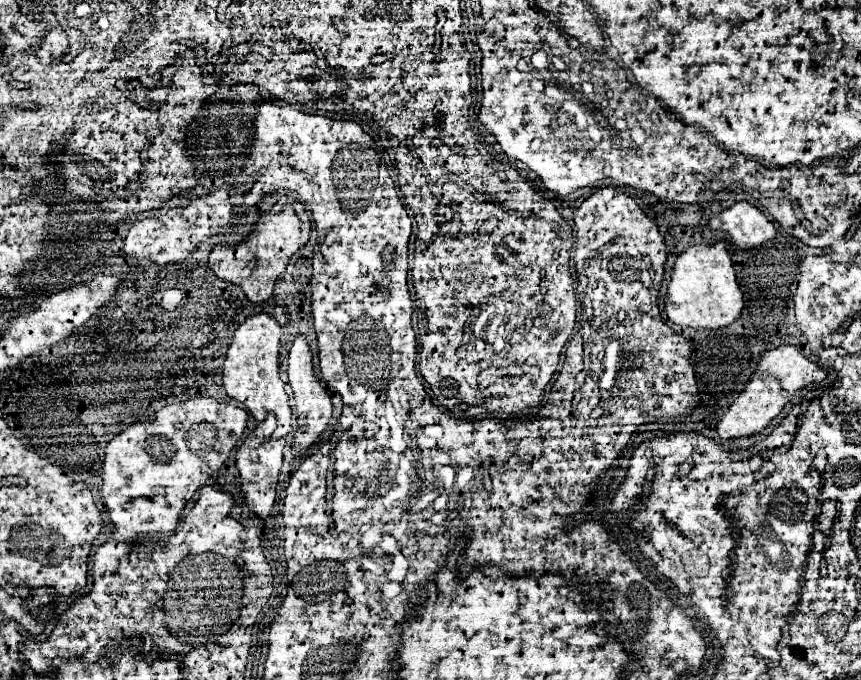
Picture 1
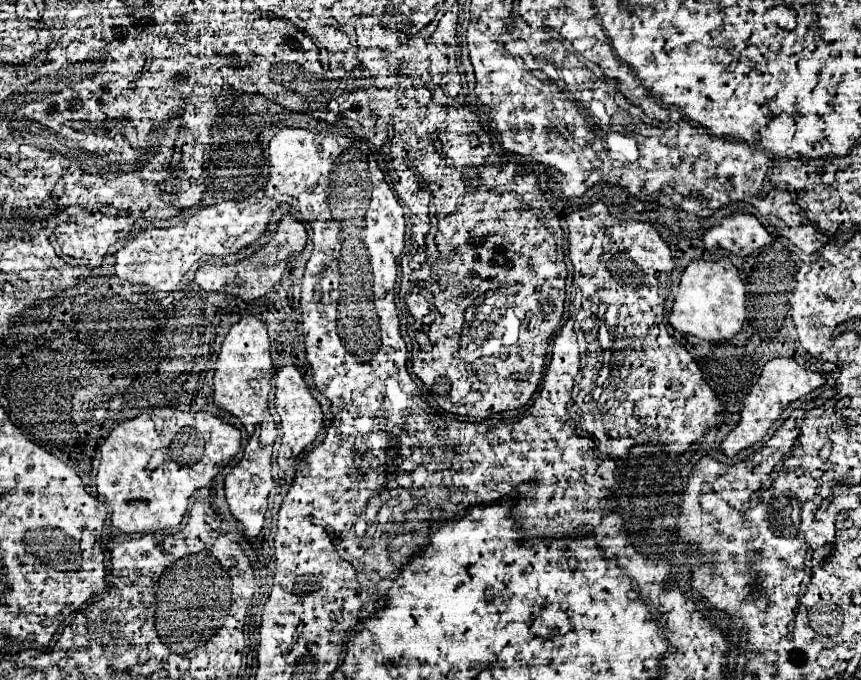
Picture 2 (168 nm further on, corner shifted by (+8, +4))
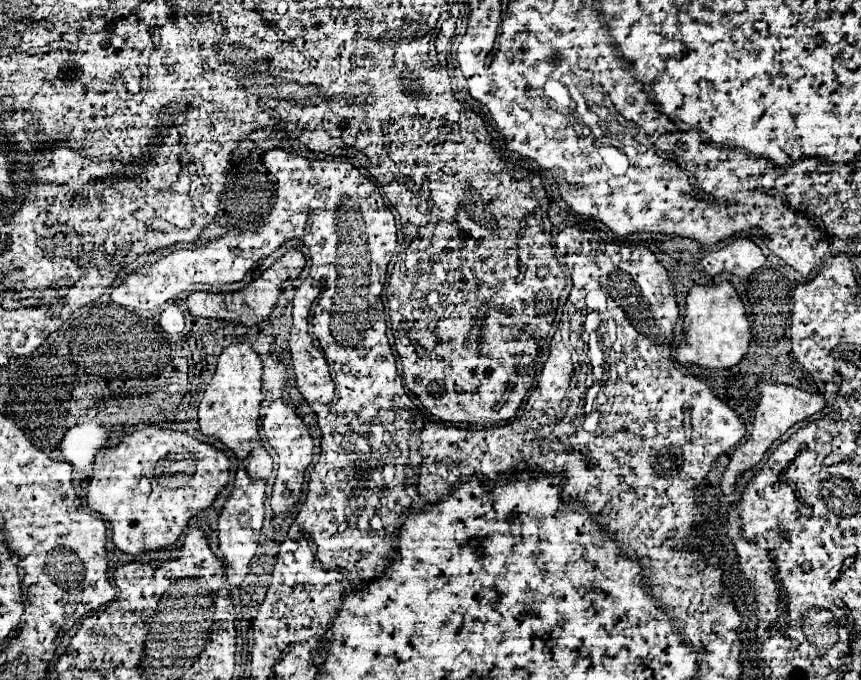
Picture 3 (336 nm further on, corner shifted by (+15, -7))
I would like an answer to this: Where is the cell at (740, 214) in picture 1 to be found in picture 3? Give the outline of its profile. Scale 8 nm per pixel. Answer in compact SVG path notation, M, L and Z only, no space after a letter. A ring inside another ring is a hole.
M737 238L729 246L707 254L701 260L701 264L709 276L729 272L729 274L747 278L765 264L765 256L755 242L747 238Z

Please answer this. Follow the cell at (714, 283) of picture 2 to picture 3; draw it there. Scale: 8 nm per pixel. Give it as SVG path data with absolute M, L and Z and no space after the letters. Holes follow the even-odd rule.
M721 282L717 286L695 286L687 296L685 310L685 344L677 350L679 364L727 370L743 360L751 342L751 326L745 306L729 282Z

